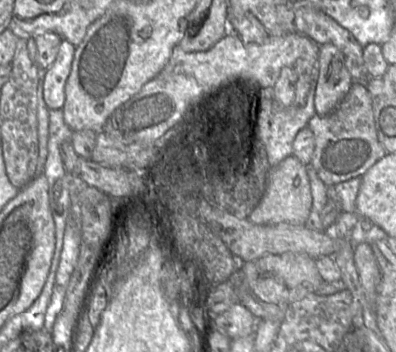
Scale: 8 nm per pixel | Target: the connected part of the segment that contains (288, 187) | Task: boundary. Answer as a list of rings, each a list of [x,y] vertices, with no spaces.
[[[291,155],[278,165],[269,168],[263,196],[248,219],[257,225],[288,223],[302,226],[305,225],[311,210],[312,193],[307,165]]]

